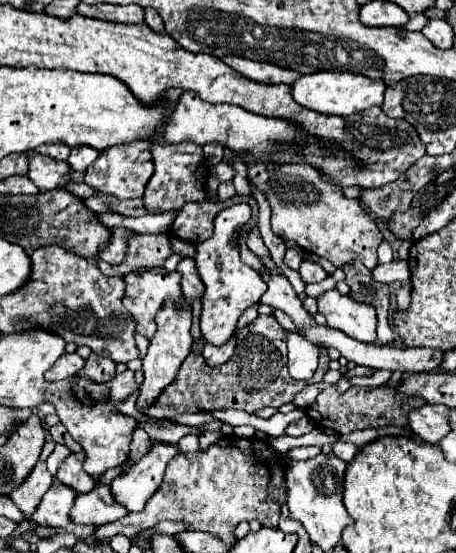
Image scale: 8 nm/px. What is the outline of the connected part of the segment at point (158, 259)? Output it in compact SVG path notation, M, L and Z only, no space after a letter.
M136 235L128 241L128 259L112 267L108 263L98 263L100 271L108 277L124 277L136 269L160 267L172 255L172 243L168 235Z

